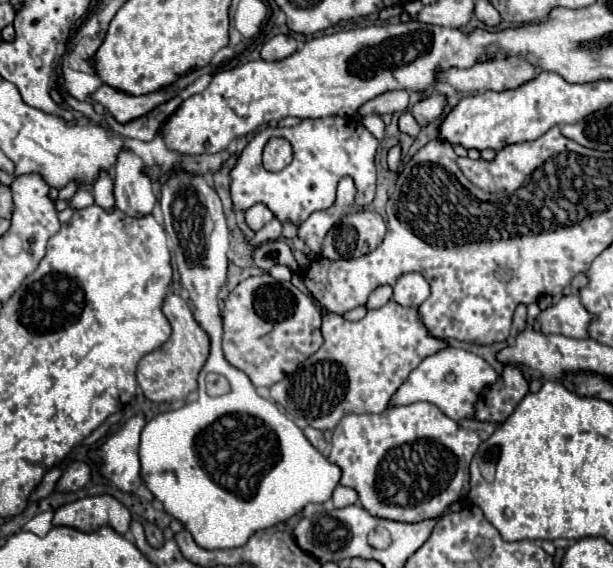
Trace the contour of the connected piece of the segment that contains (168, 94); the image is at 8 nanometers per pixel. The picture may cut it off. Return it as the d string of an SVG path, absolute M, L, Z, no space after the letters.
M103 84L93 94L93 98L97 102L101 102L119 122L129 122L129 120L135 120L137 116L143 116L145 112L153 110L157 104L163 104L165 100L173 98L173 94L175 94L173 86L165 86L165 88L151 92L151 94L131 96L131 94L125 94L113 86Z

